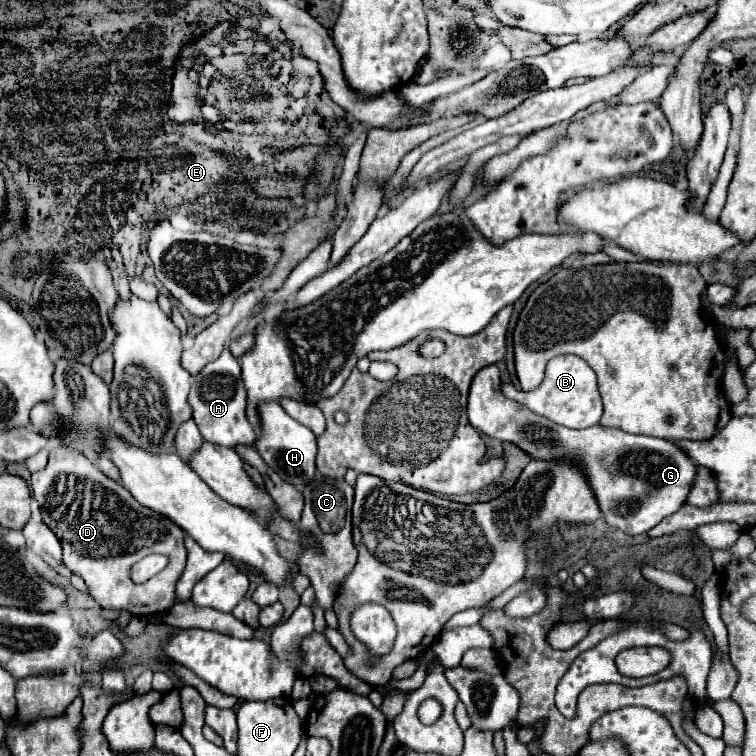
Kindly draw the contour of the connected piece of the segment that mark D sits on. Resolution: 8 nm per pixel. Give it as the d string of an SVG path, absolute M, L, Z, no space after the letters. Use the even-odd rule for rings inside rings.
M61 445L51 449L47 467L31 475L31 491L35 501L41 503L43 521L63 545L65 567L83 577L97 605L149 617L175 603L175 583L185 569L187 551L183 547L185 533L171 525L167 517L139 505L123 485L105 477L89 457L71 453ZM151 553L167 555L169 565L151 581L135 583L129 565Z

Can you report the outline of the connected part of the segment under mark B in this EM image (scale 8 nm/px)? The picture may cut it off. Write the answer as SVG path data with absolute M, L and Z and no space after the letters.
M557 355L553 357L547 369L545 369L545 383L535 387L533 391L521 391L515 389L511 383L501 385L501 391L505 397L519 401L521 405L527 405L531 411L545 415L547 419L571 427L571 429L585 429L595 423L599 423L599 417L603 413L601 395L597 389L597 377L595 371L577 355Z

